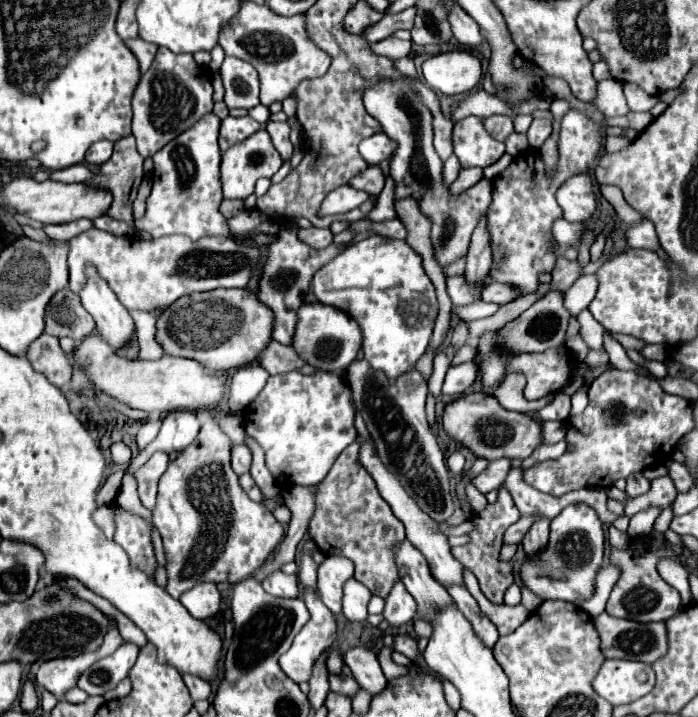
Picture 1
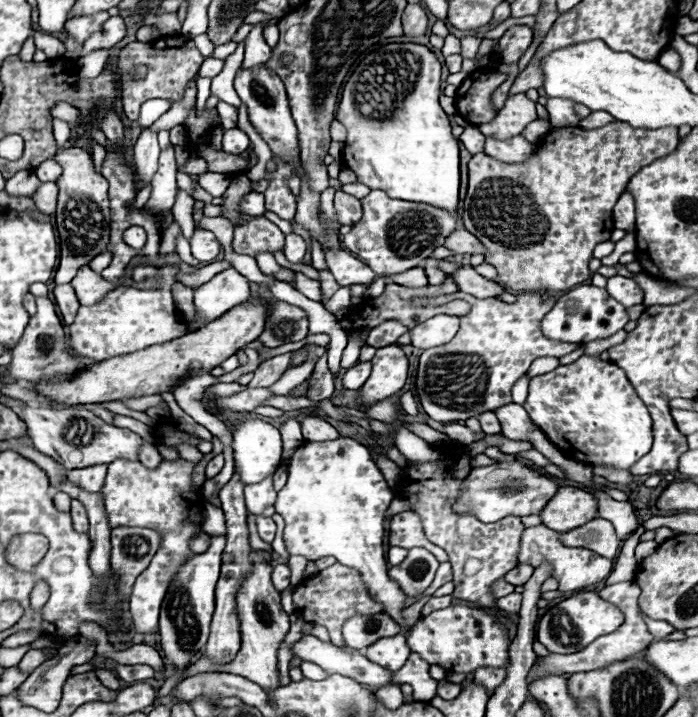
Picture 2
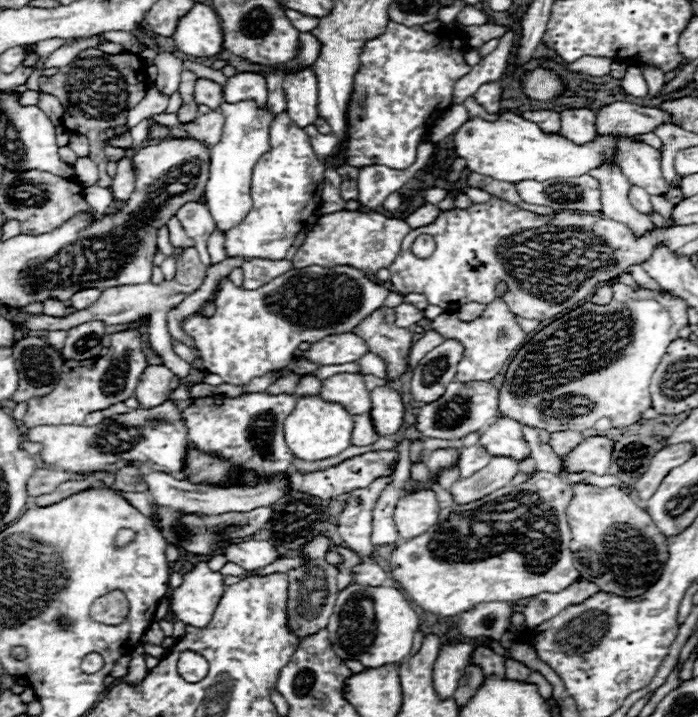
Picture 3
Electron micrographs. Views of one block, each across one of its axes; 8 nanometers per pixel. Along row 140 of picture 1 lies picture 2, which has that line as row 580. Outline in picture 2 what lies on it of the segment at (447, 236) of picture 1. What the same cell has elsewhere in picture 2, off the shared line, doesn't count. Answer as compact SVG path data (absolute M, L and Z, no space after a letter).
M412 548L408 550L406 560L398 566L392 566L388 574L408 596L420 596L420 592L432 584L438 564L440 562L428 550Z

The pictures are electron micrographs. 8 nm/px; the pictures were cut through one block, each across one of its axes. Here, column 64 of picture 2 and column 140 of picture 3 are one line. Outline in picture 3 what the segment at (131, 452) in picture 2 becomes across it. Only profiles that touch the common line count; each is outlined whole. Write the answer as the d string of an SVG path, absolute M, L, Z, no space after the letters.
M166 400L150 410L138 408L128 414L116 414L96 426L34 426L26 432L26 440L44 444L40 458L44 464L52 464L52 468L72 472L116 472L124 466L146 466L156 472L182 474L188 450L188 428L176 404Z

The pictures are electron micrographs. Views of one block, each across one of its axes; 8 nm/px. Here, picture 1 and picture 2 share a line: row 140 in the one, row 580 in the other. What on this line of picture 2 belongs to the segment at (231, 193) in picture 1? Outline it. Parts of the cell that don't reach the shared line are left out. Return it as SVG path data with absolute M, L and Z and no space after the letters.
M250 550L252 570L246 574L246 578L240 584L240 590L236 594L236 610L240 618L240 636L242 636L242 648L232 664L224 668L224 672L244 676L256 684L260 684L266 690L278 688L278 670L276 670L276 654L280 644L284 642L284 636L290 630L288 614L284 612L280 604L280 592L272 586L272 566L266 562L266 558L258 550Z

